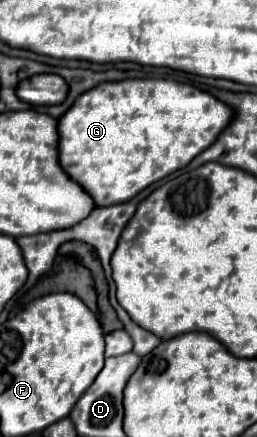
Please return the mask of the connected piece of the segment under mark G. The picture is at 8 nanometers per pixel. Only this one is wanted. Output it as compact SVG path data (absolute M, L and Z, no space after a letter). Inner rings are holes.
M170 80L102 82L76 98L58 120L58 160L64 172L90 194L96 206L128 202L152 182L184 168L196 154L212 144L232 118L232 108L190 84Z

